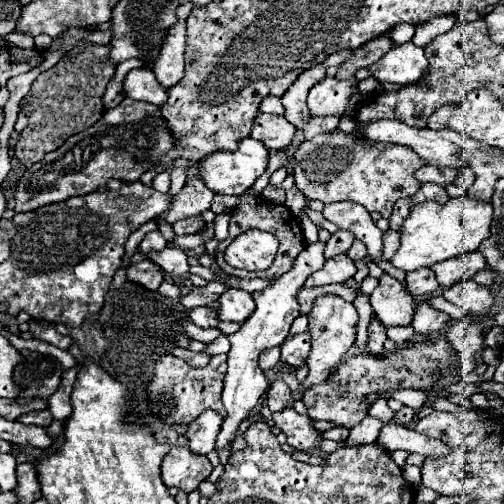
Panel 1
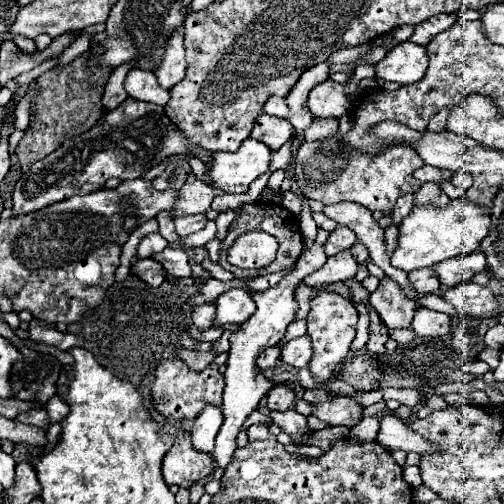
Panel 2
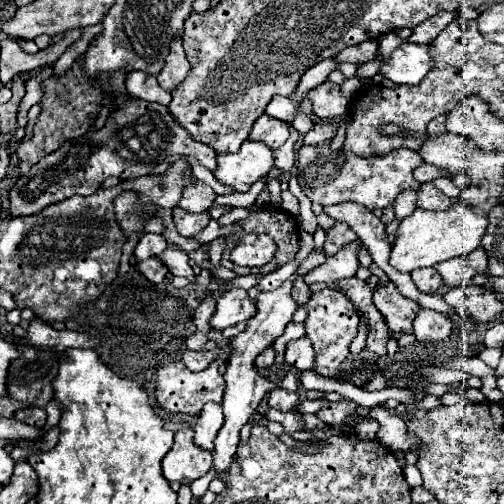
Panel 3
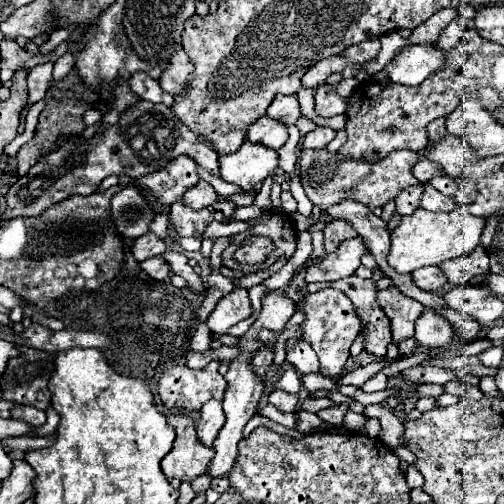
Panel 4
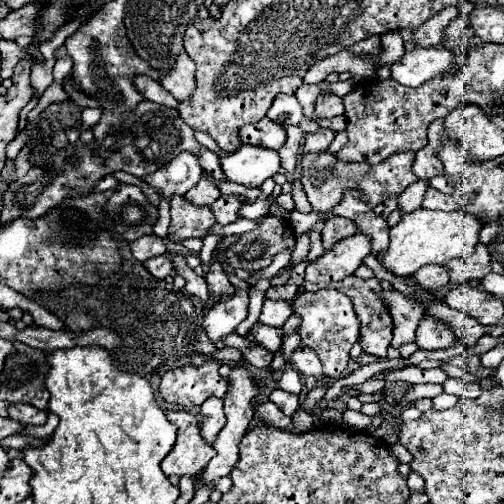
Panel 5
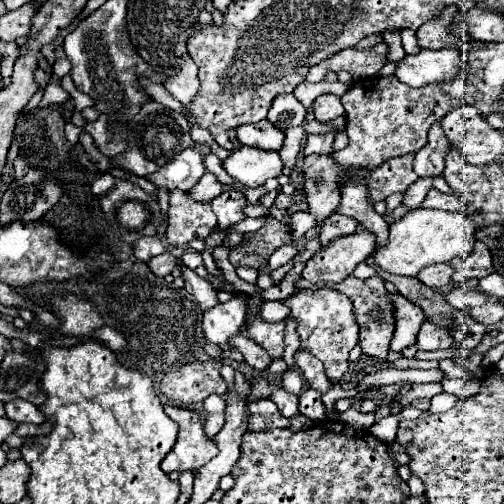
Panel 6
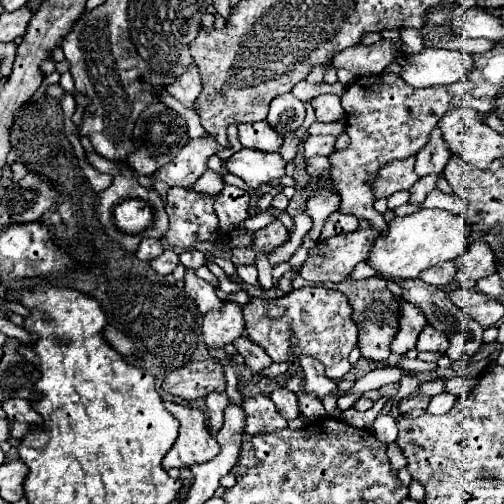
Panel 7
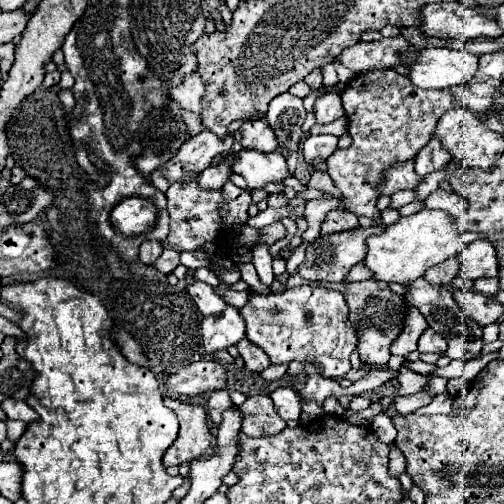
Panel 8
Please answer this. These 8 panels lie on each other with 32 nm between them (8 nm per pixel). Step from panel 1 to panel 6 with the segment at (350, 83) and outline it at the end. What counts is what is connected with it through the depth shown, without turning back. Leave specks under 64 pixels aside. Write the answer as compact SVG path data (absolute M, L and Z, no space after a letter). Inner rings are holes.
M334 94L318 96L318 98L314 100L312 108L314 108L314 114L316 114L316 120L318 120L318 122L332 122L334 118L344 116L342 102L340 102L340 98L334 96Z

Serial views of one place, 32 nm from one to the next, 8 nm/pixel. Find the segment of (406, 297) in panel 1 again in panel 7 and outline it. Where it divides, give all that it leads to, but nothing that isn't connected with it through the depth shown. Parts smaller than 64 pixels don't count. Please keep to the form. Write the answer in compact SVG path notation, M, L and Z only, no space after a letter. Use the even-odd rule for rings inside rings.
M410 302L400 304L402 312L400 312L400 332L396 334L396 338L392 340L390 350L394 354L406 354L408 350L416 348L416 340L420 336L420 332L424 330L426 318L420 312L420 308L412 306Z

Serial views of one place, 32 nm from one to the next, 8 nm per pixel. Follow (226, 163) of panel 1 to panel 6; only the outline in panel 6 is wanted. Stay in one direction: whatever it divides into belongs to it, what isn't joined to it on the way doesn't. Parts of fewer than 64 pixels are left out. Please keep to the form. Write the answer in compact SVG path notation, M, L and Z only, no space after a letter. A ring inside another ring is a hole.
M242 146L240 150L232 152L222 164L226 172L238 182L242 182L246 188L258 188L268 178L278 178L284 168L278 152L266 152L248 146Z

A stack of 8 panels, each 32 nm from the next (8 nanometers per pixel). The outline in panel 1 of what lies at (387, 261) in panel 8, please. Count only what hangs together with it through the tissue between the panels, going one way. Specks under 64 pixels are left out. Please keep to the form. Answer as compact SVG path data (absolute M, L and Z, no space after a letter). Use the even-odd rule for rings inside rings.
M466 194L460 198L450 198L446 204L424 202L420 206L412 206L410 216L404 220L400 230L400 248L390 262L404 272L412 272L454 256L474 252L478 250L480 242L490 236L490 222L492 206L476 202Z

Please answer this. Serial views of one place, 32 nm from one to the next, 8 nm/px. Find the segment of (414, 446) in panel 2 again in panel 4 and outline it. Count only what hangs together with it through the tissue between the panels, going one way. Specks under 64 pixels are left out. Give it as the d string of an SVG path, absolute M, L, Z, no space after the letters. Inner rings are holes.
M370 404L364 408L364 414L370 418L378 418L382 424L382 442L390 448L396 448L402 444L402 420L390 412L390 408L384 408L382 404Z

